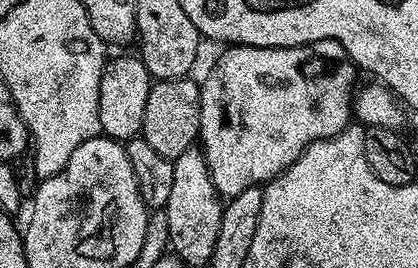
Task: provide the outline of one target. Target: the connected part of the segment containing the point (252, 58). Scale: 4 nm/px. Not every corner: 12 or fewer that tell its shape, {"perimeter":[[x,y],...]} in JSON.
{"perimeter":[[229,45],[199,148],[228,199],[355,117],[359,70]]}

